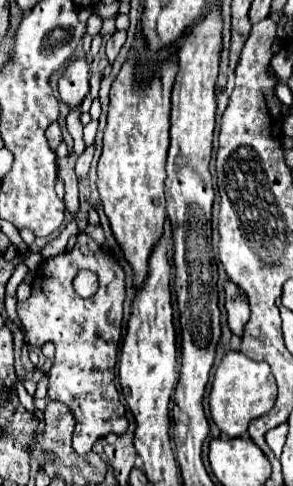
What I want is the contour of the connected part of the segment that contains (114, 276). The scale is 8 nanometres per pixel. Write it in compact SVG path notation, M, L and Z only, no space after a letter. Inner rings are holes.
M87 233L77 235L71 251L45 259L35 271L31 297L17 303L17 313L25 325L25 337L31 347L55 341L55 363L49 371L49 397L63 401L73 411L77 425L73 433L73 449L79 455L91 451L93 443L109 433L123 435L129 427L125 407L115 387L115 361L121 339L121 319L125 301L125 271L119 261L99 247ZM89 269L99 277L99 289L93 297L83 299L73 289L77 271Z

